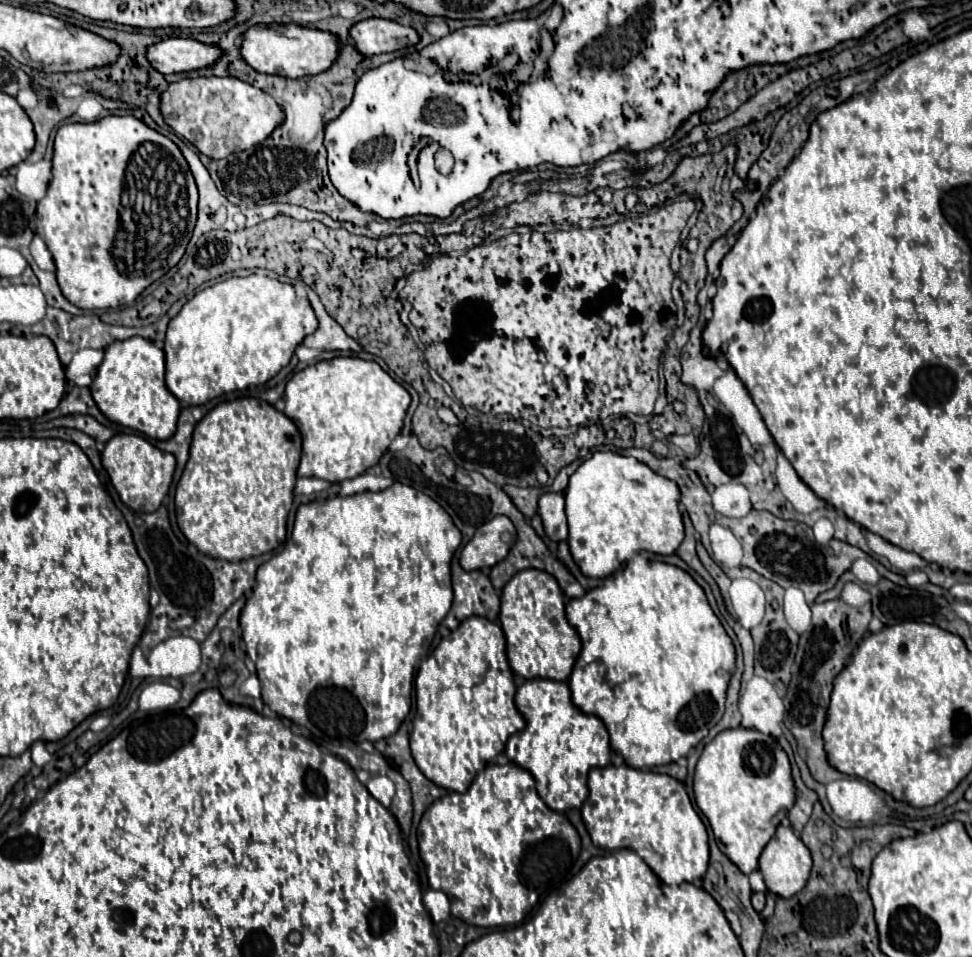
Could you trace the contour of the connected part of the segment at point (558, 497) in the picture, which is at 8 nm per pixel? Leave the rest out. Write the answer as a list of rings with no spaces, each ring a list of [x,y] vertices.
[[[543,493],[539,499],[539,515],[545,527],[545,533],[551,541],[567,539],[567,517],[565,517],[565,501],[561,493]]]

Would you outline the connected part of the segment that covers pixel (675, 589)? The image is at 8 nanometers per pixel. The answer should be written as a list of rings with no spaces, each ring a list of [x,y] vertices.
[[[637,555],[625,567],[621,567],[609,581],[605,581],[601,587],[595,587],[591,591],[587,591],[579,599],[571,599],[565,607],[565,613],[567,613],[569,625],[579,633],[579,639],[581,639],[581,645],[583,645],[581,653],[579,653],[579,659],[573,667],[573,673],[567,679],[567,685],[571,689],[573,705],[577,709],[583,709],[583,713],[587,713],[587,715],[599,717],[605,723],[605,727],[609,731],[609,737],[611,737],[609,739],[611,749],[617,751],[629,767],[635,767],[635,769],[655,767],[655,765],[665,765],[665,763],[671,763],[671,761],[677,761],[677,759],[685,757],[689,753],[689,749],[693,749],[709,733],[709,729],[713,725],[717,725],[717,721],[723,717],[729,671],[735,667],[735,647],[733,647],[731,639],[727,637],[723,625],[715,617],[715,613],[711,611],[703,589],[683,569],[667,565],[667,563],[659,563],[659,561],[649,561],[643,555]]]

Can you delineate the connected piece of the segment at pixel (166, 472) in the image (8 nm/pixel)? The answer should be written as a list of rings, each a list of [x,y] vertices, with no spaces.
[[[115,435],[111,441],[105,443],[105,449],[101,453],[103,467],[117,489],[121,501],[131,507],[137,513],[153,513],[159,509],[163,497],[169,491],[169,485],[173,481],[173,471],[175,471],[175,457],[171,453],[159,451],[153,447],[149,441],[145,441],[139,435]]]

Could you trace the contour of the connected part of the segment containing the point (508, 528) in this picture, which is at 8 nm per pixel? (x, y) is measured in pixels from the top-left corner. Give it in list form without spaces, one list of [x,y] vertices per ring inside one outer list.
[[[499,515],[481,525],[471,541],[463,547],[459,563],[467,571],[493,567],[495,563],[503,561],[515,541],[515,527],[513,523]]]

